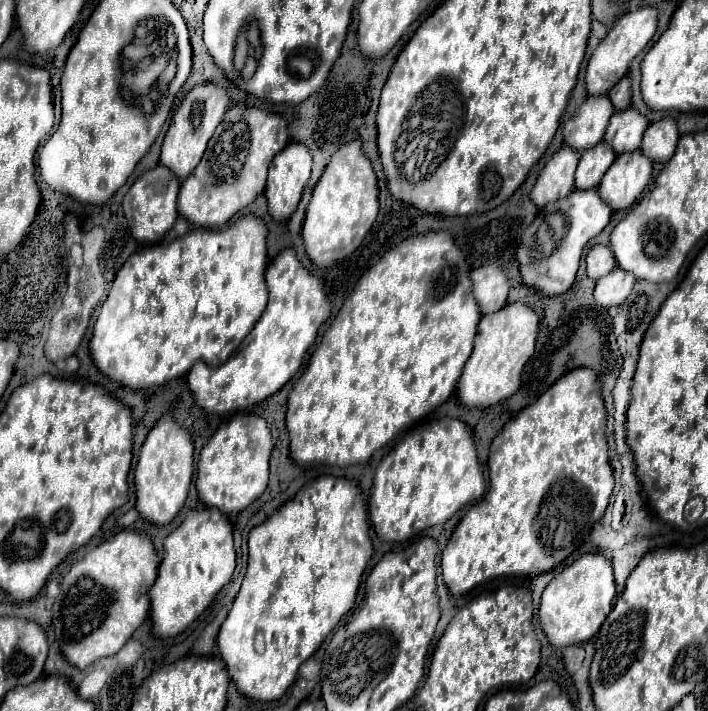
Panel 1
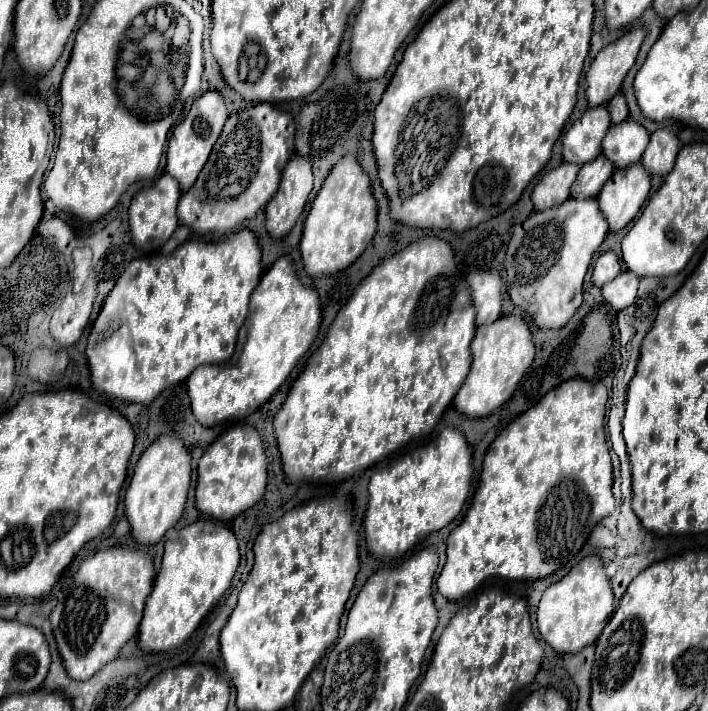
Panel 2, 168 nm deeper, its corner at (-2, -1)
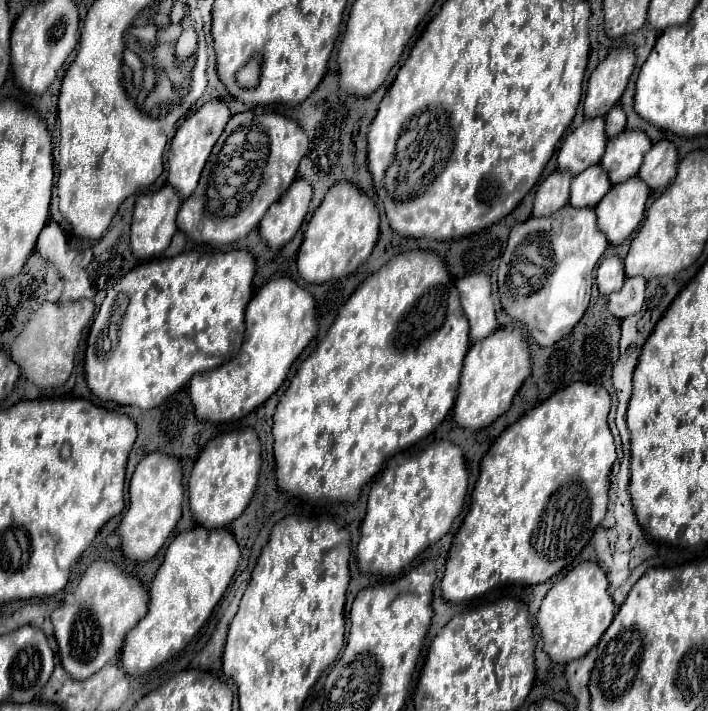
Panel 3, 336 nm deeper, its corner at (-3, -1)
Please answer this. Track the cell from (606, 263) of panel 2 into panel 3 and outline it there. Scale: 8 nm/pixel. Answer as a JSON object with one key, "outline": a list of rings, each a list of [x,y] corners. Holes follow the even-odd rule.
{"outline":[[[617,255],[605,257],[597,269],[597,287],[603,295],[611,295],[613,291],[619,291],[625,281],[625,269],[623,259]]]}

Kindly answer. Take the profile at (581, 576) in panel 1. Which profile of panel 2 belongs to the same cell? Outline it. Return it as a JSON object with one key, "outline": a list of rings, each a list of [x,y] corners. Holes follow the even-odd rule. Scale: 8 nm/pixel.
{"outline":[[[588,555],[582,561],[578,561],[570,569],[570,573],[566,577],[562,577],[556,583],[552,583],[544,591],[544,595],[540,599],[540,605],[538,605],[538,631],[544,637],[544,641],[556,653],[576,653],[576,651],[584,649],[586,645],[594,643],[600,637],[600,633],[606,627],[606,623],[610,621],[612,613],[614,613],[614,595],[612,595],[610,581],[608,581],[608,577],[604,573],[604,565],[602,565],[598,555]]]}

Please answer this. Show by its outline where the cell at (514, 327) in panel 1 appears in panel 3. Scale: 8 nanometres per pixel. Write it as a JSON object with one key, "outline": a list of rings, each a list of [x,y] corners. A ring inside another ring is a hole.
{"outline":[[[499,327],[489,337],[481,339],[481,341],[475,341],[469,347],[469,353],[465,355],[465,361],[463,361],[459,395],[457,395],[457,401],[455,401],[455,407],[453,407],[455,423],[465,427],[465,429],[483,429],[483,427],[491,425],[497,417],[501,417],[511,407],[511,401],[513,401],[517,389],[523,385],[523,381],[527,379],[529,373],[531,373],[531,351],[529,351],[529,343],[523,339],[521,329]]]}

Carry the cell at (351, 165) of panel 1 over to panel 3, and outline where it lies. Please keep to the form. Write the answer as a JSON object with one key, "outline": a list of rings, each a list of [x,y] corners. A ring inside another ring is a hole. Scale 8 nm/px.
{"outline":[[[335,183],[323,207],[307,223],[297,255],[297,269],[307,283],[325,283],[353,273],[373,251],[379,235],[379,213],[369,197],[353,183]]]}

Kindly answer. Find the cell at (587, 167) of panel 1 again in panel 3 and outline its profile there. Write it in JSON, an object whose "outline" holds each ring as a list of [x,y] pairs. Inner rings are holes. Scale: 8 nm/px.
{"outline":[[[593,165],[587,167],[583,173],[575,175],[571,181],[571,199],[569,205],[573,207],[587,207],[587,205],[597,205],[599,199],[603,199],[603,195],[611,189],[611,181],[607,171],[603,171],[603,167]]]}

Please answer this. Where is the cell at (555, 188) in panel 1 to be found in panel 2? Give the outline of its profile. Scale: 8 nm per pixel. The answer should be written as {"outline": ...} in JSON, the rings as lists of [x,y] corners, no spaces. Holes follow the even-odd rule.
{"outline":[[[562,163],[560,167],[548,171],[532,191],[532,203],[536,211],[546,211],[564,203],[570,197],[570,185],[578,175],[578,165]]]}

